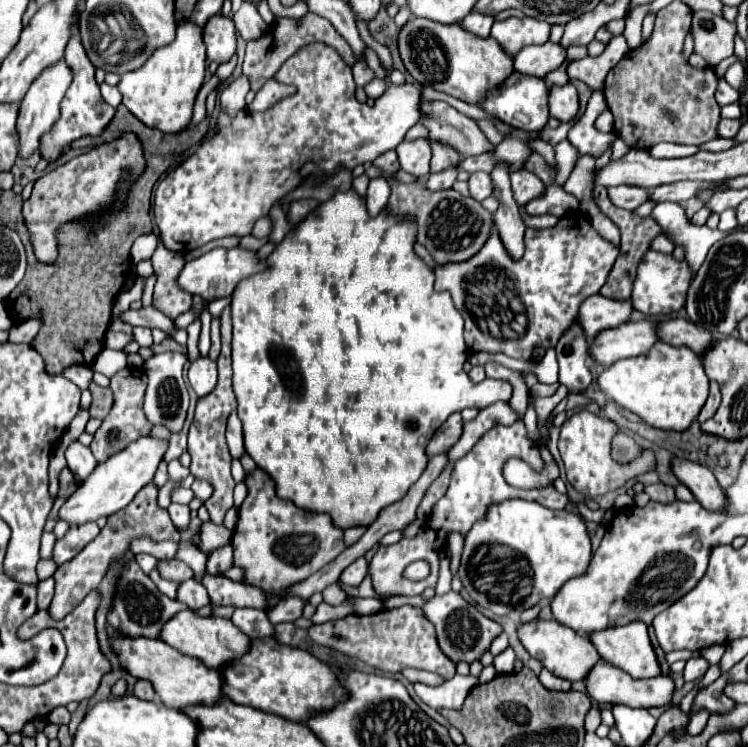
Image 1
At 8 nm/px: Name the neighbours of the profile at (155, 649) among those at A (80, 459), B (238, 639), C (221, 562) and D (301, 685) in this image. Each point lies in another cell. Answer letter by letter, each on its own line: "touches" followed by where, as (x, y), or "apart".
A: apart
B: touches (189, 655)
C: apart
D: touches (222, 683)

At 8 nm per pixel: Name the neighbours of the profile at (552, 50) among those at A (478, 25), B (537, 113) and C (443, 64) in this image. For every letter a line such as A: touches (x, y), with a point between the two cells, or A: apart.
A: apart
B: touches (529, 74)
C: touches (513, 63)

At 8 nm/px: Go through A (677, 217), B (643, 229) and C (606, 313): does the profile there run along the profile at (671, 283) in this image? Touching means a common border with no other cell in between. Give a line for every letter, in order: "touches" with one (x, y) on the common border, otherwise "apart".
A: touches (689, 267)
B: touches (637, 271)
C: touches (632, 303)

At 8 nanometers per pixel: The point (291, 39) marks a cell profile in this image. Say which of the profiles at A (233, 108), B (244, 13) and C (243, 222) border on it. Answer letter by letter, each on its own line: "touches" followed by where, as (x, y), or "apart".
A: touches (248, 80)
B: touches (260, 35)
C: touches (314, 41)

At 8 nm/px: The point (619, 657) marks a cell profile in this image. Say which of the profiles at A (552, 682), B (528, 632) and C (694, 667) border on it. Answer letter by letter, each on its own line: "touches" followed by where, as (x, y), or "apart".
A: apart
B: touches (597, 649)
C: apart

